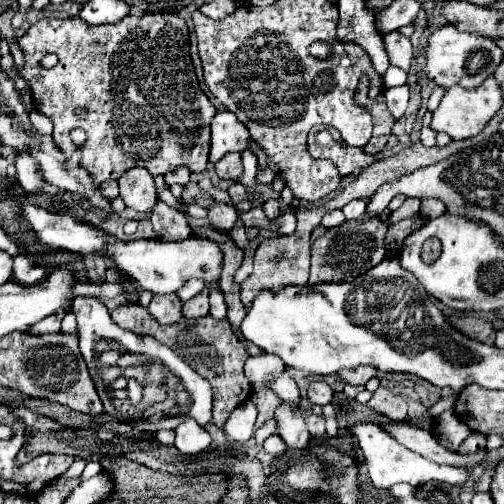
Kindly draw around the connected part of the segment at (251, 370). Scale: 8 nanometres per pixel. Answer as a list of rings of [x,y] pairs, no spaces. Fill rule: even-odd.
[[[259,352],[255,356],[249,356],[245,362],[245,376],[249,378],[255,390],[265,386],[267,376],[275,376],[283,370],[285,370],[285,364],[281,362],[281,358],[271,356],[269,352]]]

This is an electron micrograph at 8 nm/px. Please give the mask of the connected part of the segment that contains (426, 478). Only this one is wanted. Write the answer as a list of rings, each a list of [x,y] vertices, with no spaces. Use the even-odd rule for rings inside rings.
[[[355,422],[349,428],[351,436],[357,438],[363,454],[365,454],[365,462],[369,468],[369,478],[373,482],[375,488],[391,488],[393,484],[399,482],[407,482],[413,488],[431,482],[431,480],[439,480],[439,482],[447,482],[447,484],[463,484],[467,478],[467,472],[463,472],[461,468],[455,466],[447,466],[447,464],[435,464],[431,460],[425,460],[423,456],[407,450],[405,446],[401,446],[397,440],[393,440],[387,432],[381,432],[381,428],[377,424],[367,424],[367,422]]]

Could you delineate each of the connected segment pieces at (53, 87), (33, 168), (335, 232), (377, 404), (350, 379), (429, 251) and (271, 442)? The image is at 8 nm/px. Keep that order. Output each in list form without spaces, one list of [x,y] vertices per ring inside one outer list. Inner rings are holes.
[[[147,12],[143,16],[129,14],[121,22],[105,26],[89,26],[81,18],[43,18],[33,24],[17,44],[25,56],[25,64],[17,74],[29,82],[35,110],[53,120],[53,140],[65,156],[81,150],[81,166],[89,170],[95,184],[109,178],[117,180],[133,166],[147,168],[153,176],[177,166],[187,166],[191,172],[205,170],[209,160],[209,120],[217,110],[199,88],[189,54],[189,30],[183,18],[173,12]],[[45,54],[57,54],[57,66],[43,68],[41,58]],[[77,108],[85,110],[83,118],[75,112]],[[75,128],[83,128],[87,134],[81,146],[71,140],[71,130]]]
[[[17,152],[15,166],[17,166],[19,184],[27,194],[31,194],[31,196],[45,194],[45,184],[43,184],[41,170],[39,170],[39,166],[33,162],[33,158],[27,152]]]
[[[357,218],[347,220],[337,228],[315,228],[311,236],[311,276],[309,284],[321,284],[321,282],[353,282],[353,278],[365,274],[369,268],[373,268],[377,262],[385,258],[383,240],[387,234],[387,224],[383,224],[379,218]]]
[[[379,386],[372,394],[367,405],[373,411],[378,414],[385,414],[395,422],[408,420],[407,400],[403,396],[393,394],[391,390],[387,390],[383,386]]]
[[[357,366],[357,368],[341,368],[341,372],[337,372],[337,376],[351,384],[351,386],[357,386],[357,384],[365,384],[369,378],[375,376],[377,370],[373,370],[371,366]]]
[[[430,239],[426,246],[423,246],[421,258],[426,264],[432,264],[441,254],[441,242],[439,239]]]
[[[273,434],[273,436],[269,436],[265,442],[263,442],[263,448],[271,454],[271,456],[281,456],[285,450],[287,450],[287,446],[285,446],[285,442],[277,436],[277,434]]]

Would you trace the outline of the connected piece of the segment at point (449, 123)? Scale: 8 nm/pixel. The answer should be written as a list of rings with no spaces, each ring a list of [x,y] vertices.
[[[489,76],[489,80],[485,80],[485,84],[481,84],[475,90],[465,90],[461,86],[451,86],[445,92],[439,108],[433,112],[431,128],[437,130],[437,132],[449,134],[451,140],[473,138],[485,128],[485,124],[493,118],[493,114],[497,114],[501,104],[503,104],[503,96],[501,96],[501,88],[499,88],[495,76]]]

